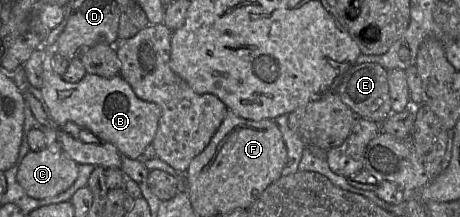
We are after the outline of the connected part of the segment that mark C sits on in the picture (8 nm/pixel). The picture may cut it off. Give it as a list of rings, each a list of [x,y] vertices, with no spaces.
[[[45,148],[27,153],[19,166],[17,181],[28,196],[45,199],[69,189],[78,173],[79,164],[64,151],[52,152]]]

